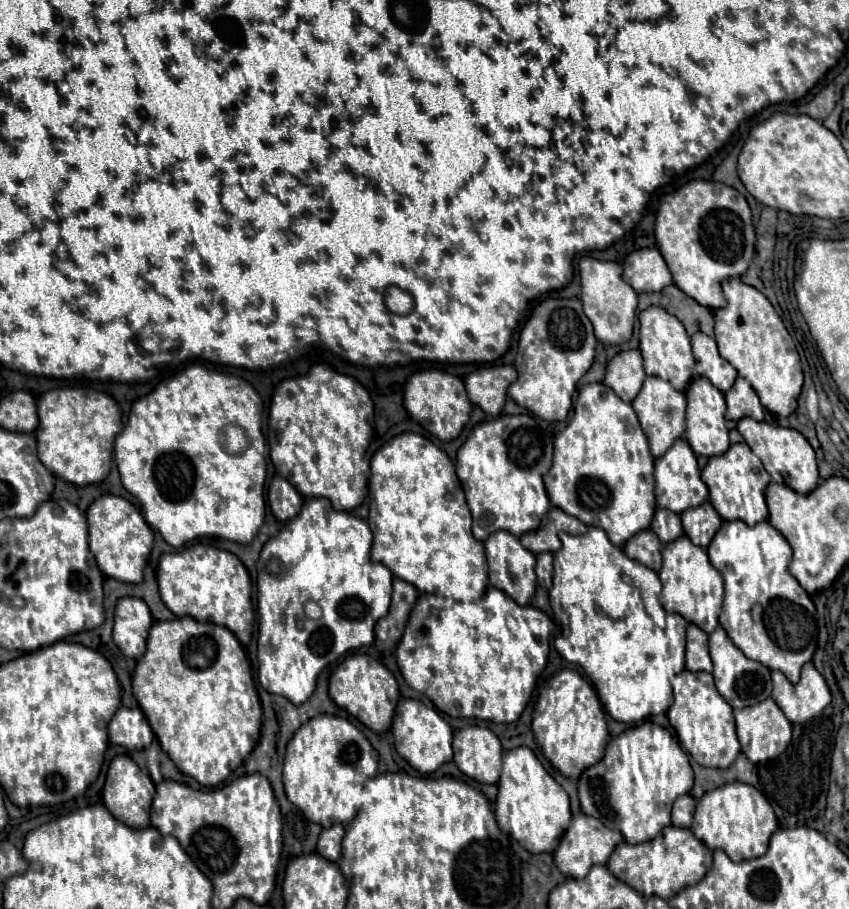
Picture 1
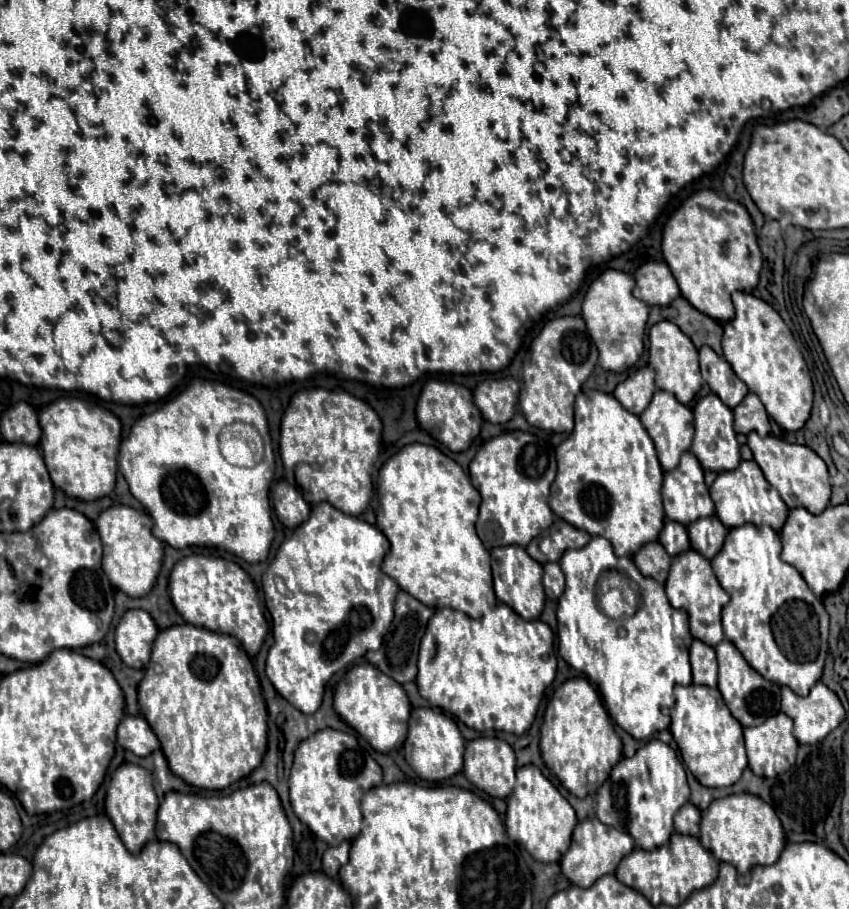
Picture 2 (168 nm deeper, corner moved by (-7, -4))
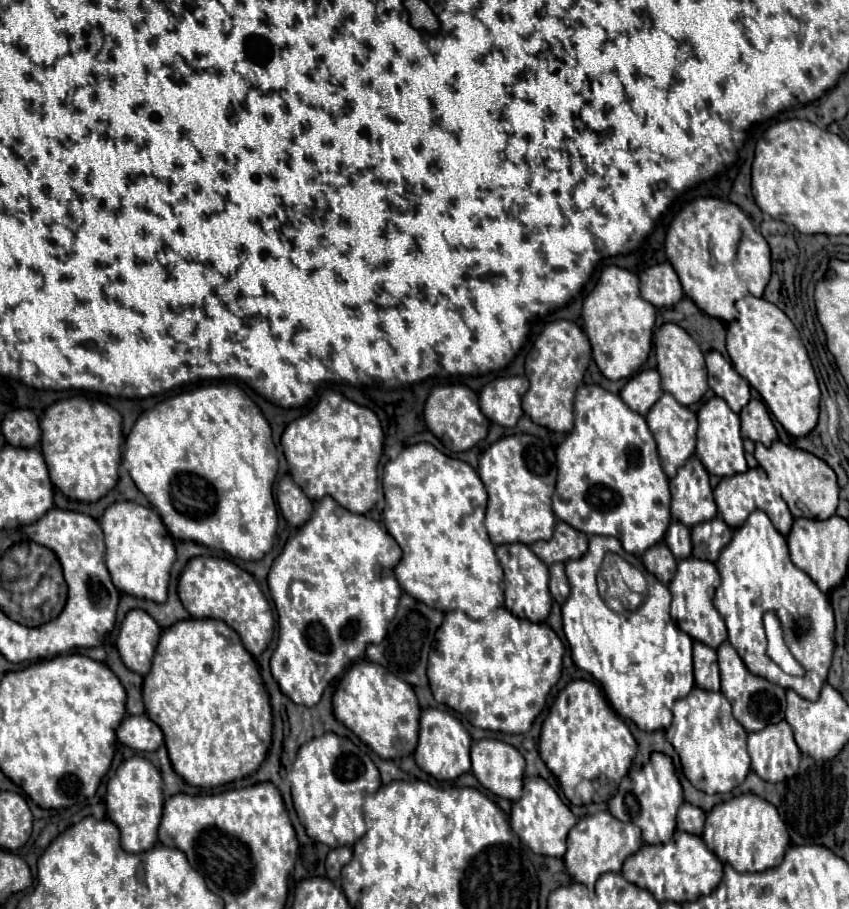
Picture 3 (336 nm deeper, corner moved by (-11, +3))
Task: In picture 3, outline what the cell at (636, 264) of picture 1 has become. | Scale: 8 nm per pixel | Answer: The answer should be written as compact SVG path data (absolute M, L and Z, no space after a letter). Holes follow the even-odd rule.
M659 263L645 269L641 275L641 297L655 307L671 307L683 297L683 287L675 269L669 263Z

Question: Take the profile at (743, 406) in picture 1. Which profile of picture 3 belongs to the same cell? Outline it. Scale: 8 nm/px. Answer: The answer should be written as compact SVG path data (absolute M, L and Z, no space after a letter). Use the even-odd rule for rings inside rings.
M751 399L747 407L741 409L739 417L741 417L741 435L743 437L751 441L761 441L767 447L777 439L775 425L769 417L767 407L761 401Z

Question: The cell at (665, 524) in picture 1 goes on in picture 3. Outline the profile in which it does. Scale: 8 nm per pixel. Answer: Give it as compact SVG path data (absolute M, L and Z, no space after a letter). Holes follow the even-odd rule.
M673 521L671 527L667 529L665 535L667 547L671 547L671 553L675 559L685 559L691 555L691 537L689 537L689 527L685 527L679 521Z

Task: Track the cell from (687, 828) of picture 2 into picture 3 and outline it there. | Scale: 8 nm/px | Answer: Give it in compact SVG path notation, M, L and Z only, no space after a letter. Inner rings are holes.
M685 801L677 813L677 829L693 835L701 835L703 825L705 825L705 811Z

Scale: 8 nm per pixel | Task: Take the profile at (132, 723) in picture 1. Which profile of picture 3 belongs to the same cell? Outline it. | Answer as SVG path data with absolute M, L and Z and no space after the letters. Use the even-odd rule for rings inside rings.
M125 715L123 723L119 725L117 739L137 751L155 751L163 745L163 731L159 725L147 715Z

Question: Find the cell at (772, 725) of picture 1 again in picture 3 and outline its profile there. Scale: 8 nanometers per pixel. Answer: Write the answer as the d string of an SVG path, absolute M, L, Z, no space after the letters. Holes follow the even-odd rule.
M785 719L763 731L749 733L747 751L751 769L765 781L783 781L799 769L801 751L795 743L793 729Z

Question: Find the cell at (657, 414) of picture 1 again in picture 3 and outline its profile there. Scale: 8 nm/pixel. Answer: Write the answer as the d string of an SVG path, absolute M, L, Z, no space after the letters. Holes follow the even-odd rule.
M663 393L661 399L645 415L645 419L647 419L647 425L649 425L655 441L657 441L657 449L659 449L663 469L669 477L673 477L677 473L677 469L695 453L697 415L689 407L677 403L673 395Z

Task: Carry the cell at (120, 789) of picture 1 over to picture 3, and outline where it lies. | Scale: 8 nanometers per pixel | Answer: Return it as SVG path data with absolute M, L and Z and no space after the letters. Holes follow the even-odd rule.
M143 757L123 761L115 777L107 783L107 815L121 831L121 845L127 853L141 853L157 843L157 827L163 812L163 779L155 765Z

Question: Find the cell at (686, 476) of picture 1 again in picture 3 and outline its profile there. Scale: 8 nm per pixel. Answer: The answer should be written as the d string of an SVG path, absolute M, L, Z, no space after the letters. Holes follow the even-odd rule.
M695 455L687 459L673 479L669 479L669 489L671 515L683 525L693 527L695 523L713 519L717 515L709 473Z

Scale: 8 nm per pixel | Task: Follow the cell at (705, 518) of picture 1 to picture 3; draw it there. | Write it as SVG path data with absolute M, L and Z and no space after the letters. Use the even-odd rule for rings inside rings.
M719 517L697 523L691 527L691 541L695 557L717 561L721 549L731 541L731 527L727 527L727 523L723 523Z

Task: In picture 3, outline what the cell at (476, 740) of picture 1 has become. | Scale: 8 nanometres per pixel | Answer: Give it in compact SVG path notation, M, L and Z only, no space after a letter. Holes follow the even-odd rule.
M479 739L471 745L471 771L493 795L517 801L523 789L525 759L509 743L499 739Z

